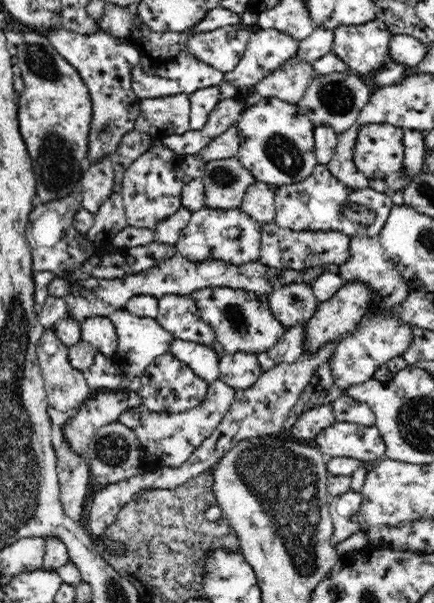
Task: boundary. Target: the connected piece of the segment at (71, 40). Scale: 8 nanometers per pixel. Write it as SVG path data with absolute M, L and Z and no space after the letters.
M55 27L45 34L55 50L79 73L81 81L89 89L89 97L93 106L93 118L87 140L86 165L95 164L100 158L111 158L117 152L124 135L133 131L135 122L141 112L141 99L131 89L133 81L132 65L139 62L143 52L128 42L120 42L115 37L103 30L92 35L77 34L76 32Z

